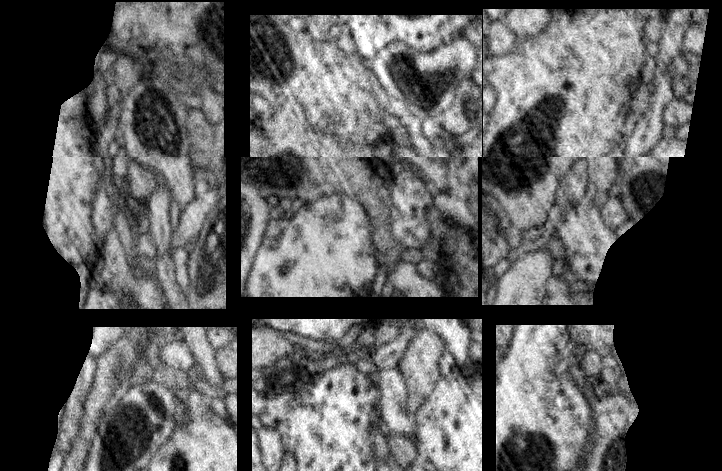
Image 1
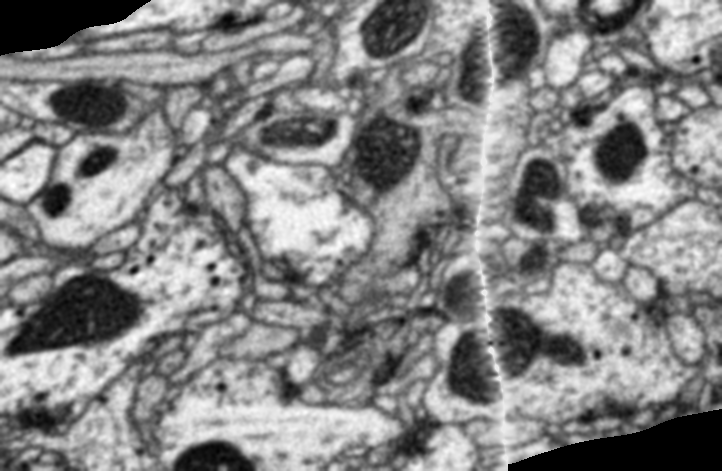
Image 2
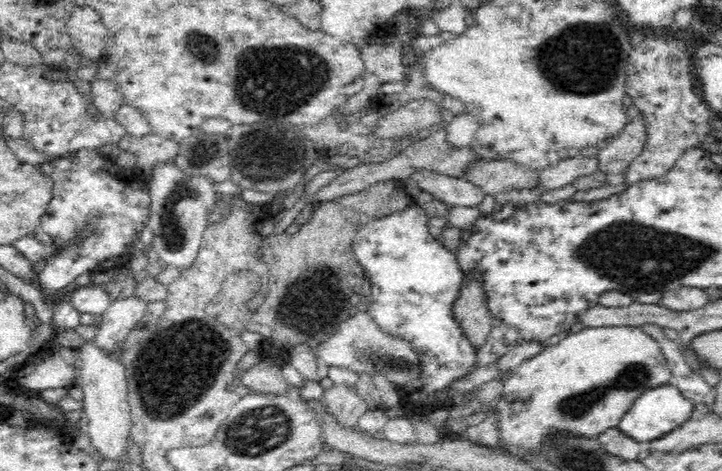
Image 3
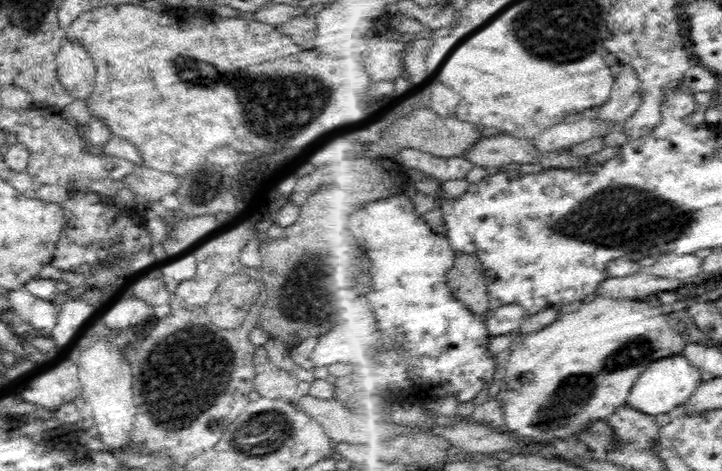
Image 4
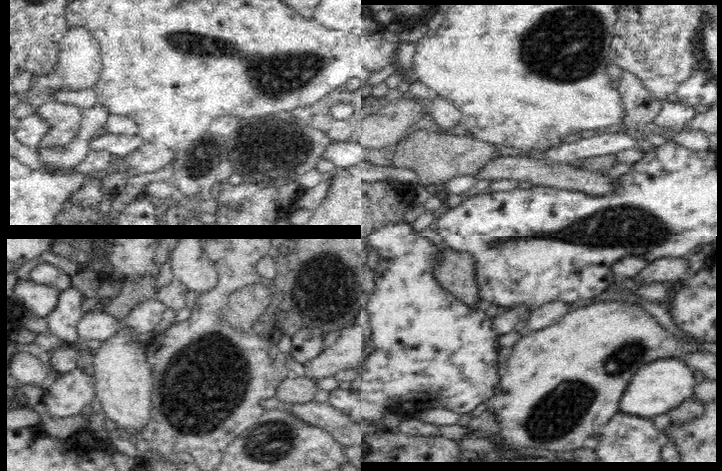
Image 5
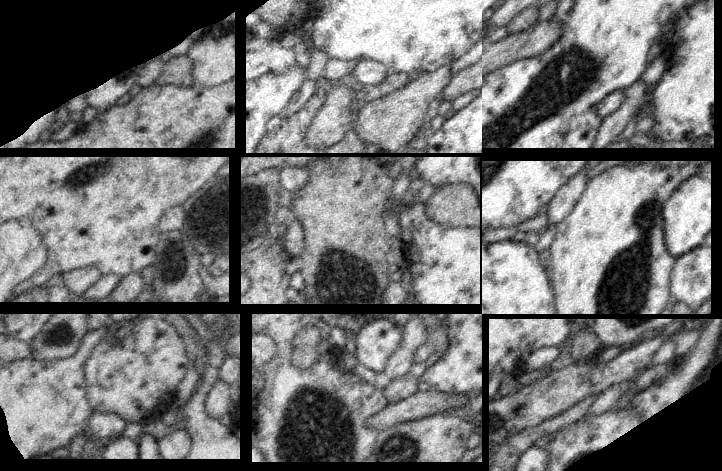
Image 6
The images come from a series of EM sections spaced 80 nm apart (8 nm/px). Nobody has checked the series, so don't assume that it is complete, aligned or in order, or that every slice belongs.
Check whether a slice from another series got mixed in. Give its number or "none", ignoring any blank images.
none

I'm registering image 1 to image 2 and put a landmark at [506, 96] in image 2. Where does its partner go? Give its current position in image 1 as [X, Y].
[308, 61]

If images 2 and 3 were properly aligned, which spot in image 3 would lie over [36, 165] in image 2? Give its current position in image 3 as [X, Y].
[644, 413]

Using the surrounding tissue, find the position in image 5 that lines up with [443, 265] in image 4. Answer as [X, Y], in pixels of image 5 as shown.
[442, 268]

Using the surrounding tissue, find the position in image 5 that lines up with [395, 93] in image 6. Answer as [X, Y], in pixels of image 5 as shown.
[454, 140]

